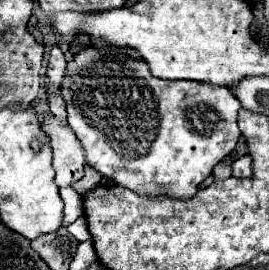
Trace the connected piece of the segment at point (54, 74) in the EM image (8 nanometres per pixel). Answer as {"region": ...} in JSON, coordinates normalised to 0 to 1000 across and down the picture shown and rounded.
{"region":[[[201,167],[186,181],[186,219],[178,219],[178,248],[171,248],[171,278],[178,293],[223,322],[230,293],[238,293],[238,263],[245,263],[245,219],[238,219],[238,196]]]}

